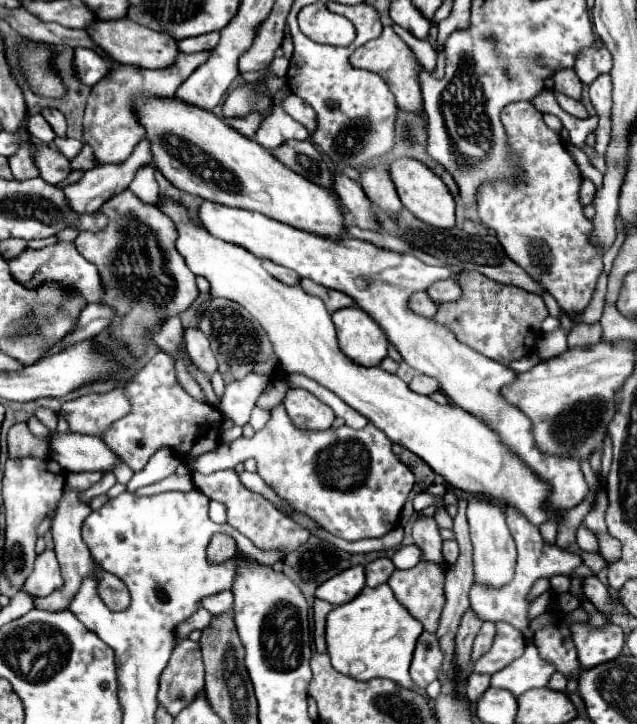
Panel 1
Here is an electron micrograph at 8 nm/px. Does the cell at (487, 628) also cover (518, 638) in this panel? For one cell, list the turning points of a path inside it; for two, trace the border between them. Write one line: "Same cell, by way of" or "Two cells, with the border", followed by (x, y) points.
Two cells, with the border (473, 664), (478, 659), (480, 659), (482, 655), (485, 655), (492, 648), (493, 640), (495, 637), (495, 624)

